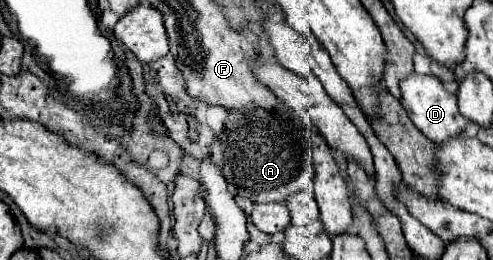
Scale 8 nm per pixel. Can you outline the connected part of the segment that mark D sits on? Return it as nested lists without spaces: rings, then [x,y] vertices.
[[[409,74],[405,76],[401,82],[401,104],[405,108],[405,112],[409,114],[411,122],[429,138],[435,142],[443,142],[451,136],[457,136],[463,132],[465,124],[469,122],[467,118],[463,118],[457,110],[457,98],[453,94],[449,94],[443,84],[435,78],[435,76],[423,76],[423,74]]]

